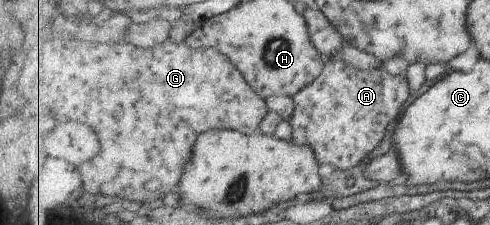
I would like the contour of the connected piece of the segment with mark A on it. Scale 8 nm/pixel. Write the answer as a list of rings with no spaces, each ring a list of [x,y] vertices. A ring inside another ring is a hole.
[[[326,59],[320,77],[294,97],[294,113],[289,121],[293,129],[292,143],[310,145],[316,151],[316,159],[320,163],[328,163],[336,170],[354,169],[382,145],[388,127],[396,123],[408,99],[410,83],[404,75],[390,75],[383,67],[374,71],[362,71],[342,59]]]

